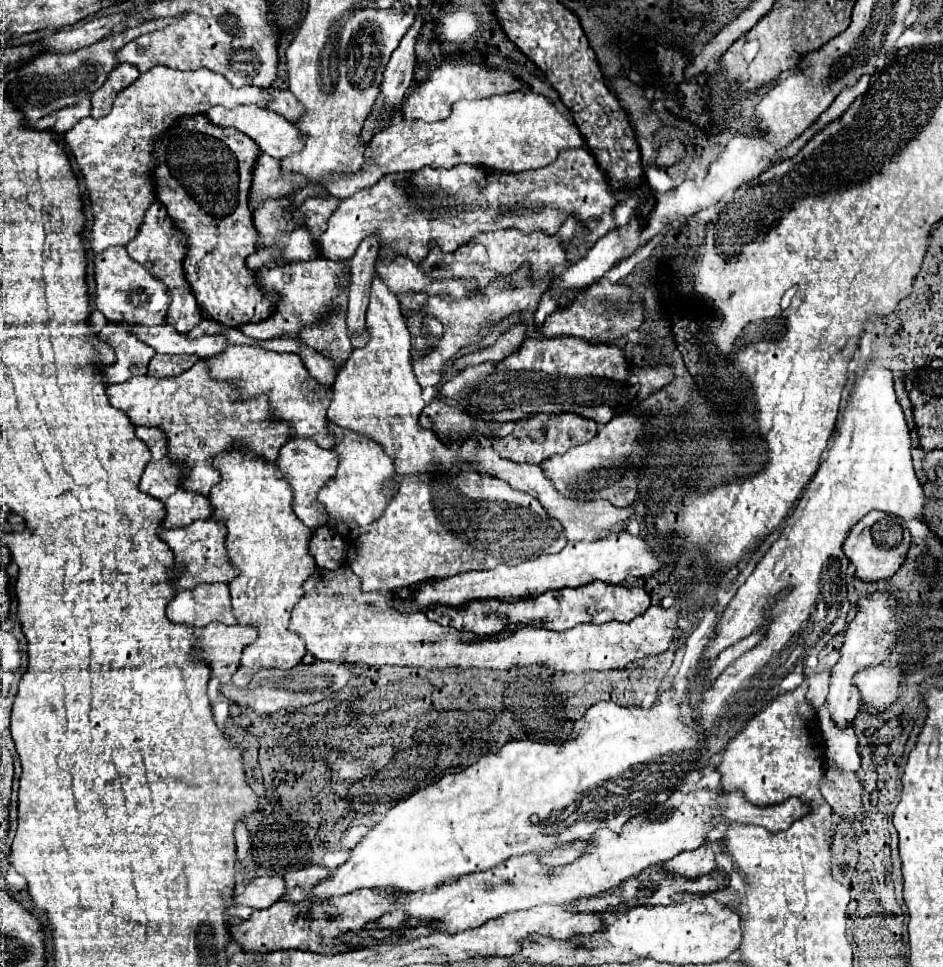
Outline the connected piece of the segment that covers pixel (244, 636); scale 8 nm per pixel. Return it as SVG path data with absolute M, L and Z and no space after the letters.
M214 622L210 626L204 628L202 636L198 638L198 644L200 644L200 650L196 652L200 658L208 660L210 664L210 670L212 670L212 676L216 678L222 678L226 676L226 680L230 680L230 676L238 670L240 666L240 656L242 656L242 650L246 646L250 646L254 640L258 638L258 630L254 626L226 626L226 624L220 624L220 622Z

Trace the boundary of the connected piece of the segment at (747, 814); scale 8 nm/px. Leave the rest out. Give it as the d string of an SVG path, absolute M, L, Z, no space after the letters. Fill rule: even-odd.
M716 786L714 790L710 788L700 788L688 794L676 792L672 798L668 798L664 804L656 804L650 810L646 810L644 814L628 820L622 828L622 834L614 834L610 830L598 830L594 836L592 844L586 842L578 842L578 848L584 850L586 854L576 860L574 864L566 864L566 866L546 866L542 862L538 862L536 854L526 854L526 856L512 856L506 862L484 870L484 872L474 872L470 876L460 878L454 884L444 884L440 886L436 892L432 894L422 894L422 896L412 896L410 900L404 900L398 910L382 916L382 920L378 920L378 924L382 924L384 928L400 928L402 936L400 940L412 940L418 936L426 936L426 932L464 932L470 928L478 928L482 922L494 920L506 912L514 912L514 910L530 910L534 906L542 906L542 904L564 904L570 902L574 898L580 898L582 894L600 894L606 890L616 888L620 882L638 876L638 872L642 872L644 868L648 868L650 864L656 862L664 862L670 860L682 852L694 850L698 846L702 846L706 840L711 839L721 841L726 832L726 826L730 824L754 824L754 826L762 826L768 832L782 832L788 830L792 822L796 822L798 818L804 818L810 814L810 806L806 802L802 802L800 798L788 798L780 804L772 804L772 806L756 806L752 802L748 802L744 798L744 794L740 790L734 792L724 792L722 786ZM406 912L418 920L432 920L432 924L420 924L416 928L406 928L404 926L404 918Z

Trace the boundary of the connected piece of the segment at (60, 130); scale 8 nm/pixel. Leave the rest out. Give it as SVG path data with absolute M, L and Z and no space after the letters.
M80 100L78 104L60 110L60 112L58 112L58 120L56 120L56 124L54 124L52 130L54 130L56 134L62 136L62 134L64 134L66 130L70 130L70 128L80 120L80 118L90 116L90 110L92 110L90 100Z

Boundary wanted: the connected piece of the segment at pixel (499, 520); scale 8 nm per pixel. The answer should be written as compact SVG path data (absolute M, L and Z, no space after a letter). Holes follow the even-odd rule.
M374 278L372 282L366 328L370 332L370 342L366 348L354 350L346 366L338 372L332 386L334 398L328 408L328 418L336 426L374 438L394 460L396 474L400 476L400 490L386 508L384 516L372 524L372 530L366 536L358 536L350 548L348 566L356 576L360 576L362 590L394 590L424 582L428 578L490 570L498 564L518 564L540 554L560 552L568 544L562 524L548 516L538 500L526 496L524 492L514 492L514 488L498 478L474 472L468 464L458 464L454 450L446 448L432 430L420 428L418 418L424 408L424 400L410 362L410 334L396 296L386 288L386 284L382 284L380 278ZM448 466L458 466L458 474L450 476L446 472Z

